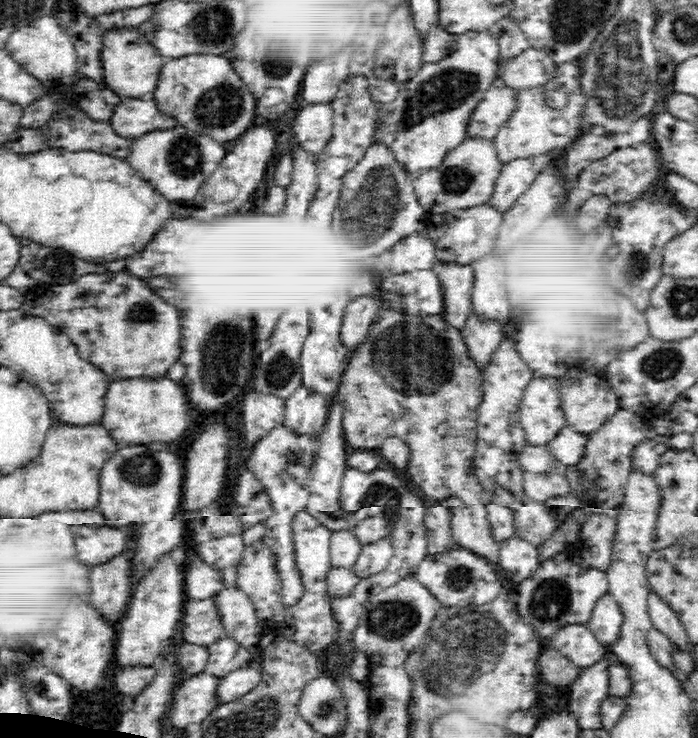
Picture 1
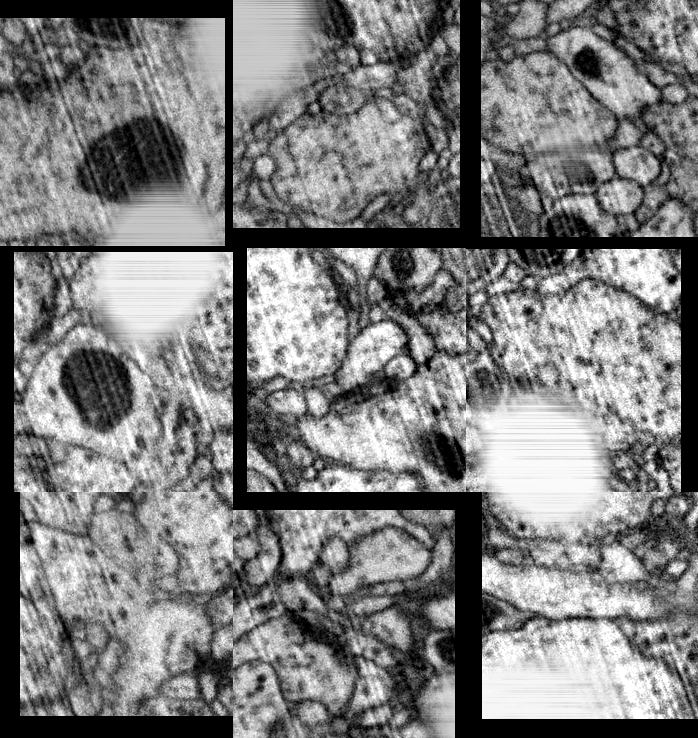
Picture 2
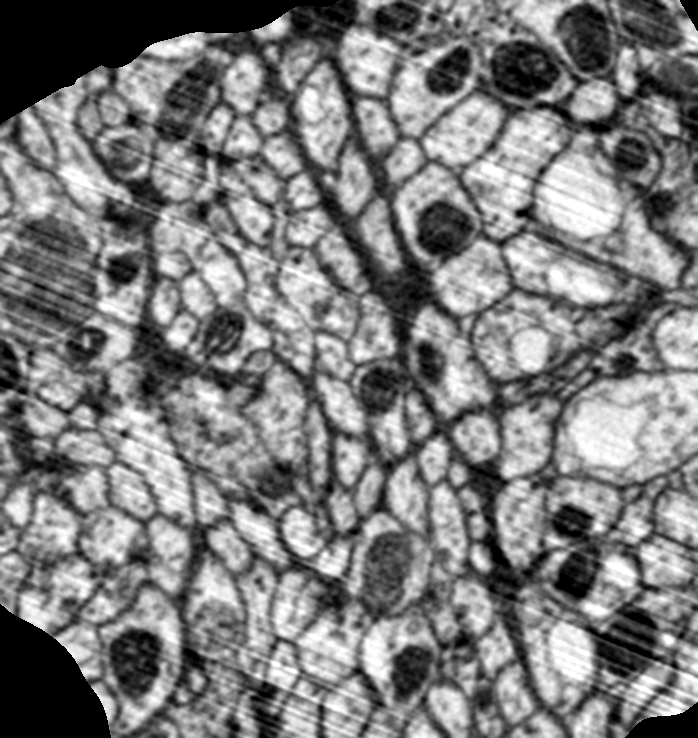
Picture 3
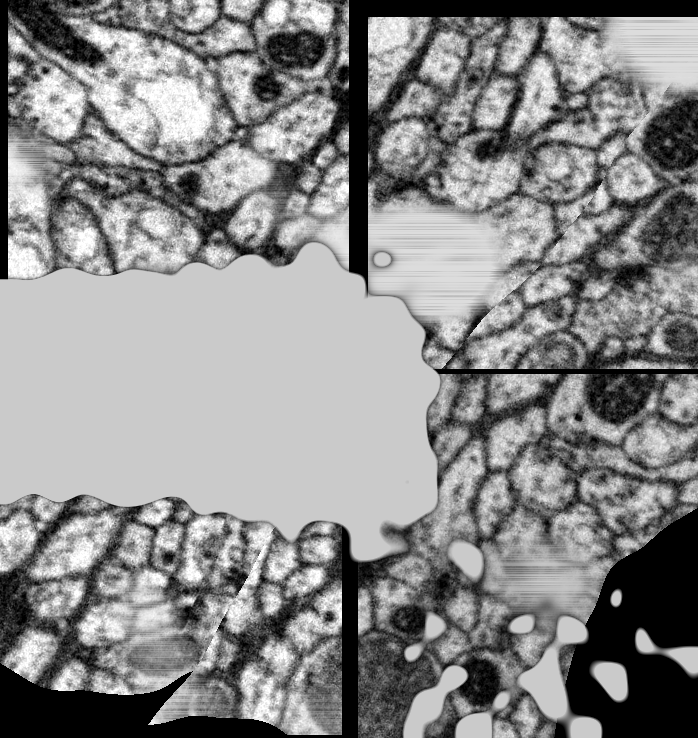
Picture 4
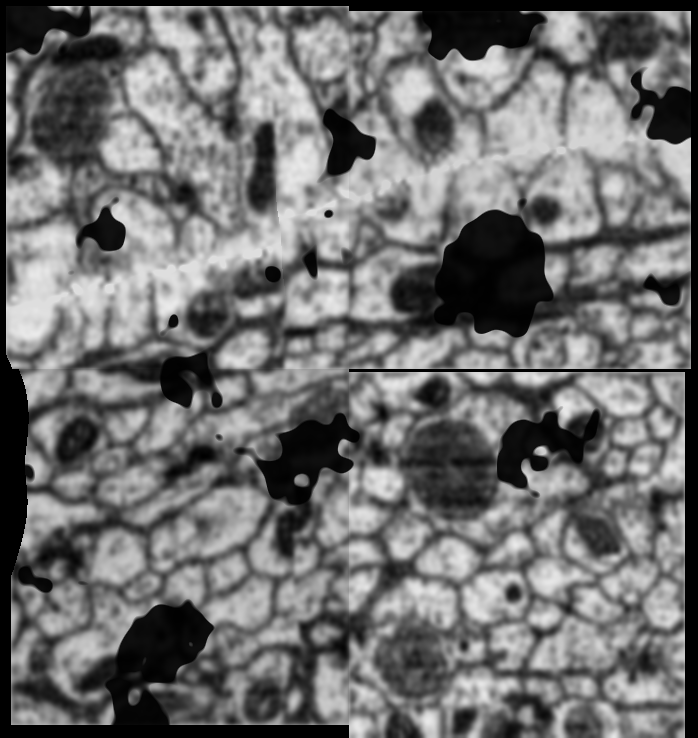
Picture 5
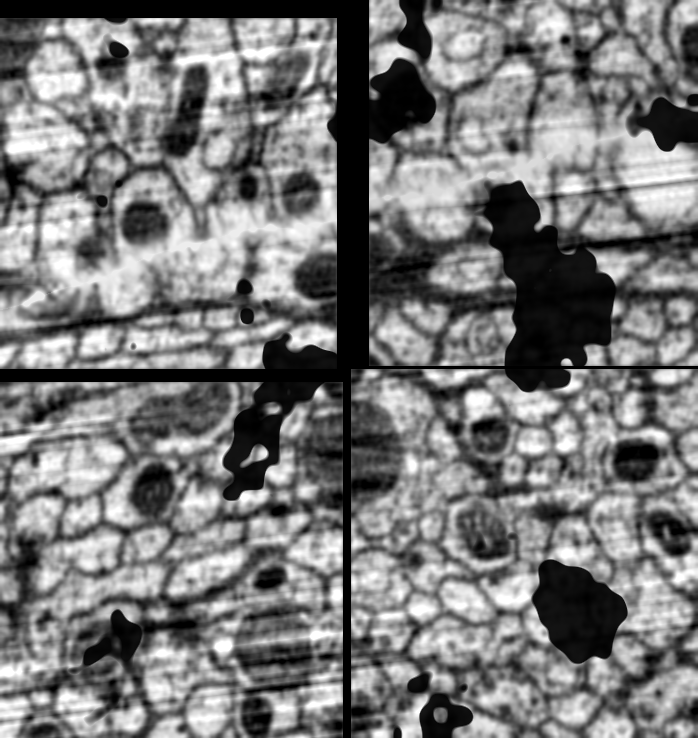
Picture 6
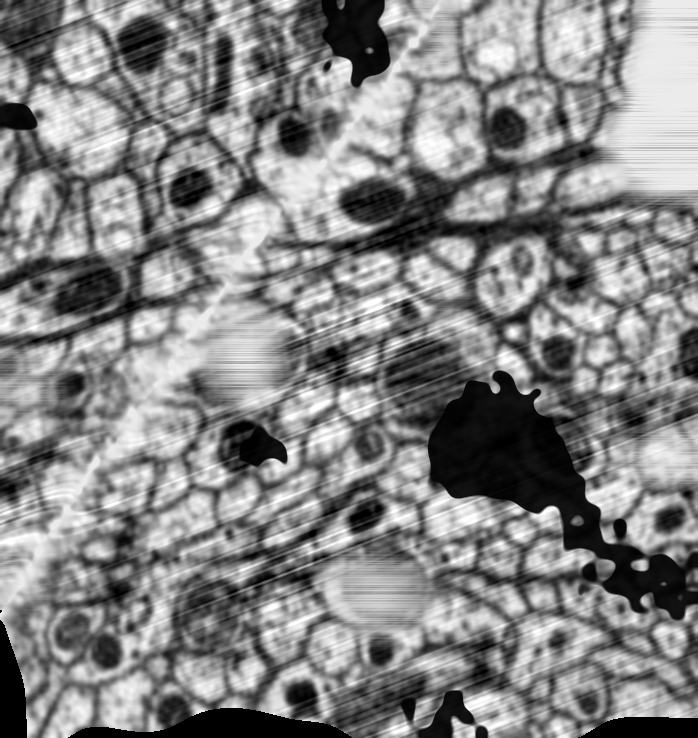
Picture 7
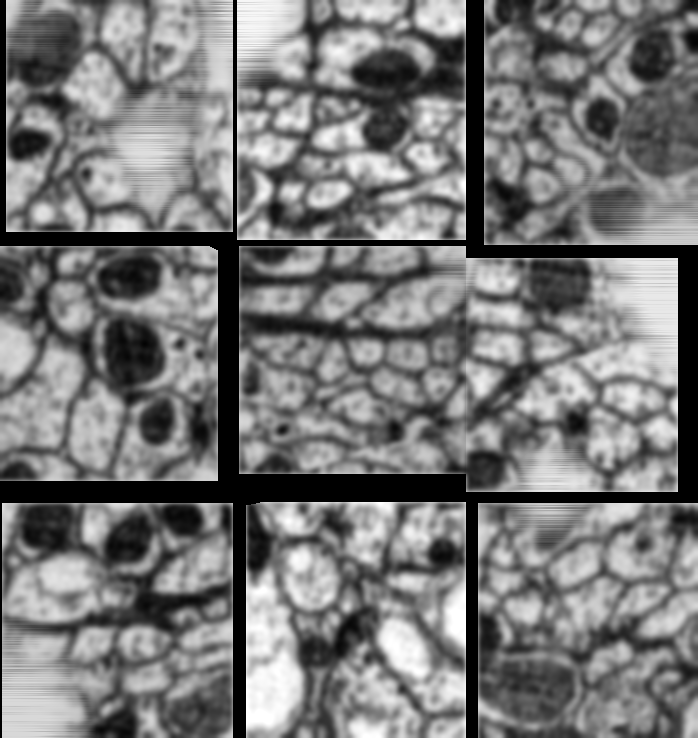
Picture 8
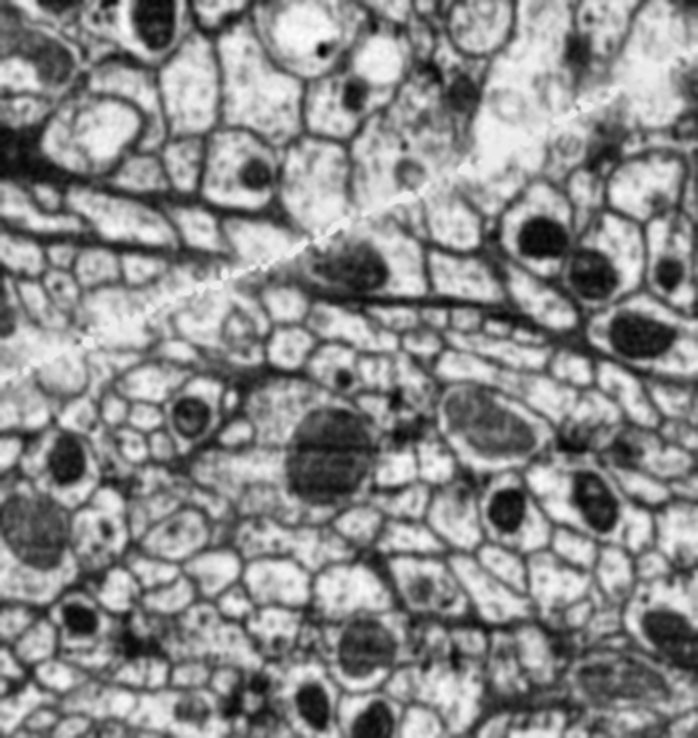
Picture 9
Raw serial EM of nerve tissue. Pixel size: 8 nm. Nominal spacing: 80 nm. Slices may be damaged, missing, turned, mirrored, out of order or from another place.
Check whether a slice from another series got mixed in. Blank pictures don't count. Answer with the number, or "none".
2

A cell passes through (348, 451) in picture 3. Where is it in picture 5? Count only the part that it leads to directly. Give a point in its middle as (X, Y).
(396, 426)

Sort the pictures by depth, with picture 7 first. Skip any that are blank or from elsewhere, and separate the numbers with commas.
7, 6, 5, 9, 1, 8, 3, 4

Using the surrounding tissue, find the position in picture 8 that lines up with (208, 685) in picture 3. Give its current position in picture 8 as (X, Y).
(666, 670)

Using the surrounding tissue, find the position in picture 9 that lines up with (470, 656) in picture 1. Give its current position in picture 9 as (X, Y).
(28, 538)

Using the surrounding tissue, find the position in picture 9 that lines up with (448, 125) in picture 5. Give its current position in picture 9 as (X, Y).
(343, 90)

